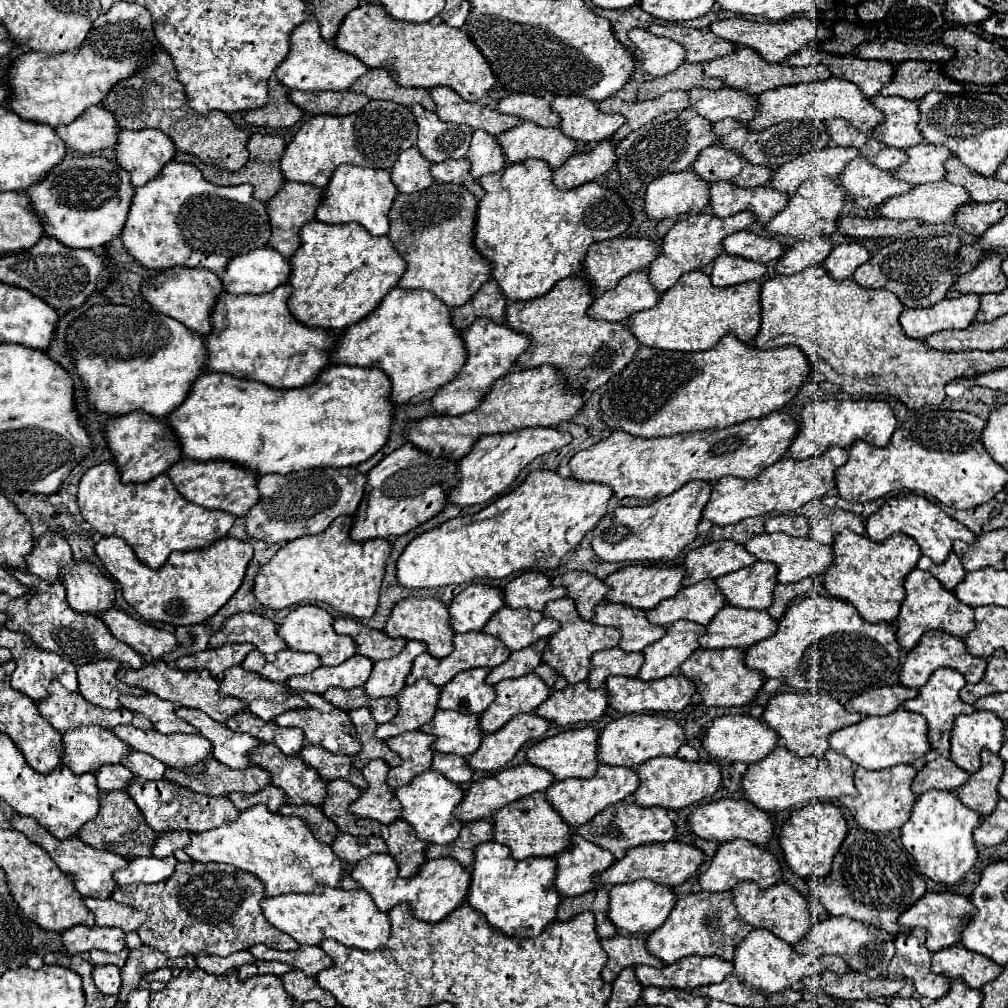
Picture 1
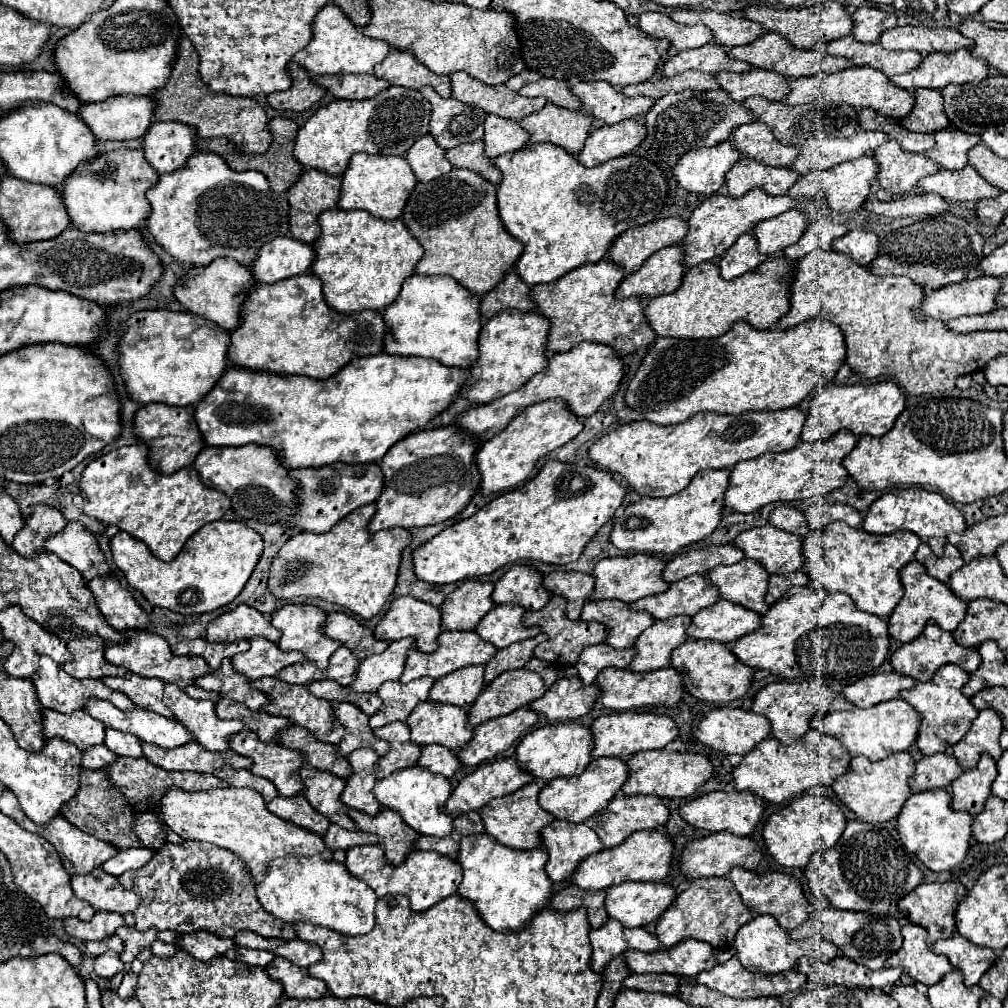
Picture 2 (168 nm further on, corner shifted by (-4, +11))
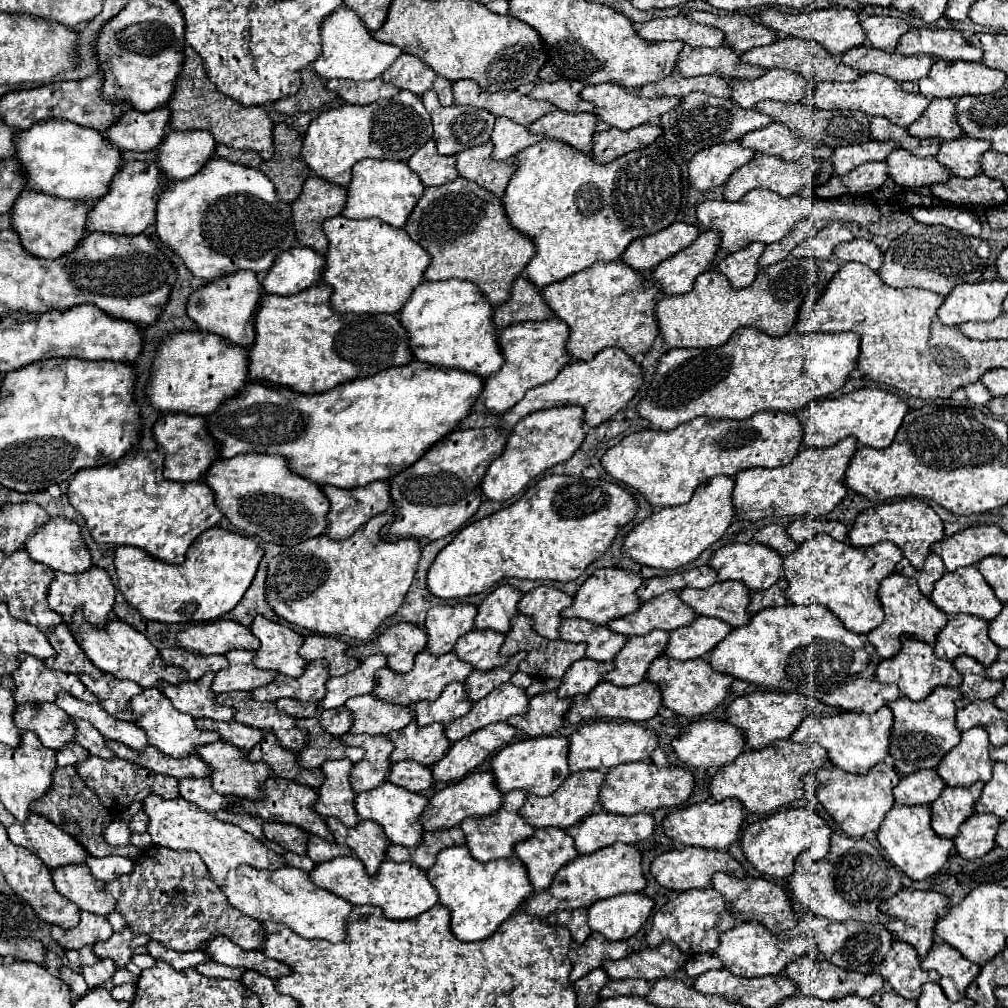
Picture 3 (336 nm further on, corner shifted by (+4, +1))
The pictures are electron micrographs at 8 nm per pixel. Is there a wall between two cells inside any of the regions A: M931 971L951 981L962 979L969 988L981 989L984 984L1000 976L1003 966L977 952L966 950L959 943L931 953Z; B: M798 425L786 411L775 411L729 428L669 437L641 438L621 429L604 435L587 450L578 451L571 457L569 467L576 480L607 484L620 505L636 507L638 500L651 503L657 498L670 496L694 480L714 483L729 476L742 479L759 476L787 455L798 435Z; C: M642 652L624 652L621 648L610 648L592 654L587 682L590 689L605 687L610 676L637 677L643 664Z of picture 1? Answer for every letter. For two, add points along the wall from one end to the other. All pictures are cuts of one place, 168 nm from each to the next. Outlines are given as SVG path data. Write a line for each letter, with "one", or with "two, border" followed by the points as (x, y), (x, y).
A: one
B: one
C: one

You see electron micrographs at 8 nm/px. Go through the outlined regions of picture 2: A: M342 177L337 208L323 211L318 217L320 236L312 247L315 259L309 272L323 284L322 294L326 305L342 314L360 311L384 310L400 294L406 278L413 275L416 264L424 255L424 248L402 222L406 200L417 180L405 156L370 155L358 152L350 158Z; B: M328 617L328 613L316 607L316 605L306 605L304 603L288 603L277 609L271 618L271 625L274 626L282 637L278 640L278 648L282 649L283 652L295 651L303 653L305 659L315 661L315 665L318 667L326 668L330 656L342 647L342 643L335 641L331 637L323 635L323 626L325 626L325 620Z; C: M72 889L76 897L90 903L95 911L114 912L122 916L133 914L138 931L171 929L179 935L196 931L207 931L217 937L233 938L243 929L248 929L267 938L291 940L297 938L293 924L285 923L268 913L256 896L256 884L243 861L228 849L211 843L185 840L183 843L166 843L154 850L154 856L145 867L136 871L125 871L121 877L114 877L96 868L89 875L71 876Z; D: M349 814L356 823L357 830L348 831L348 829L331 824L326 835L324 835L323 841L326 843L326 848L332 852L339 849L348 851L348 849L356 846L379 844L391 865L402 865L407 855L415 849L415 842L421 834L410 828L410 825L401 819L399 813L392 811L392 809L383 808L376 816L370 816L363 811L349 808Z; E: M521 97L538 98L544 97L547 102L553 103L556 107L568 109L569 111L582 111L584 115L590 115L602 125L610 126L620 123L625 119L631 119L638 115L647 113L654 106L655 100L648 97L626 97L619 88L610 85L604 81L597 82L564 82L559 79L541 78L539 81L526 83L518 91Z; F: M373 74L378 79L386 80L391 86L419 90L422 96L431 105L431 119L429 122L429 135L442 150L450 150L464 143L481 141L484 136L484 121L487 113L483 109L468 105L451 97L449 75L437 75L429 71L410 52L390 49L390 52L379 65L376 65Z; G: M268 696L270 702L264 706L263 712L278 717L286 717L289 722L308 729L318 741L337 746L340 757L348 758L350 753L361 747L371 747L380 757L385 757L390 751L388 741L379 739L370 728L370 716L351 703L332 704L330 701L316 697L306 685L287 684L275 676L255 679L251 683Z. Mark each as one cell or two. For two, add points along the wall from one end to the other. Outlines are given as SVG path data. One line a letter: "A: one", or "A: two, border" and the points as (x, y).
A: two, border (337, 208), (367, 210), (372, 215), (382, 219), (400, 218)
B: one
C: two, border (117, 877), (117, 880), (125, 888), (131, 890), (139, 898), (139, 904), (133, 913)
D: two, border (357, 829), (360, 828), (367, 832), (372, 832), (378, 838), (377, 843)
E: two, border (570, 85), (570, 91), (580, 102), (579, 110)
F: two, border (418, 89), (429, 85), (442, 97), (450, 97)
G: two, border (333, 704), (334, 715), (346, 730), (337, 746)

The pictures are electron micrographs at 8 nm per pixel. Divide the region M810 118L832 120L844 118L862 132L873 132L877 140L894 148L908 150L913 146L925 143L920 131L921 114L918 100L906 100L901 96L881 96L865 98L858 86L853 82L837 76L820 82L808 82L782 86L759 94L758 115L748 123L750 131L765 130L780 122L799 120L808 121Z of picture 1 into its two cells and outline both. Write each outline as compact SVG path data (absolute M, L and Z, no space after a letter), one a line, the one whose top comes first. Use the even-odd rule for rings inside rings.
M832 75L828 80L782 86L759 94L758 115L748 123L748 129L750 131L760 131L780 122L790 120L808 121L810 118L832 120L833 122L834 118L844 118L862 132L872 132L885 121L885 114L875 108L872 101L865 98L853 82Z
M881 95L870 100L885 114L885 121L872 131L877 140L904 150L925 143L919 127L921 114L918 100Z

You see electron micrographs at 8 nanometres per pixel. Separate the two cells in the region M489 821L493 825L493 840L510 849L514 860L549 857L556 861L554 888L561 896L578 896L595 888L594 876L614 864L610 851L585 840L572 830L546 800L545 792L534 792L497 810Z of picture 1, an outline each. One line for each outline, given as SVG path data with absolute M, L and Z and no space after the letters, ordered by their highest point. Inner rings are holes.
M534 792L519 798L497 810L489 821L493 825L493 840L510 849L514 860L525 860L532 857L553 858L558 852L567 848L573 830L562 820L558 812L546 800L545 792Z
M573 830L567 848L553 856L556 861L554 888L561 896L578 896L595 888L594 876L614 864L610 851L585 840Z

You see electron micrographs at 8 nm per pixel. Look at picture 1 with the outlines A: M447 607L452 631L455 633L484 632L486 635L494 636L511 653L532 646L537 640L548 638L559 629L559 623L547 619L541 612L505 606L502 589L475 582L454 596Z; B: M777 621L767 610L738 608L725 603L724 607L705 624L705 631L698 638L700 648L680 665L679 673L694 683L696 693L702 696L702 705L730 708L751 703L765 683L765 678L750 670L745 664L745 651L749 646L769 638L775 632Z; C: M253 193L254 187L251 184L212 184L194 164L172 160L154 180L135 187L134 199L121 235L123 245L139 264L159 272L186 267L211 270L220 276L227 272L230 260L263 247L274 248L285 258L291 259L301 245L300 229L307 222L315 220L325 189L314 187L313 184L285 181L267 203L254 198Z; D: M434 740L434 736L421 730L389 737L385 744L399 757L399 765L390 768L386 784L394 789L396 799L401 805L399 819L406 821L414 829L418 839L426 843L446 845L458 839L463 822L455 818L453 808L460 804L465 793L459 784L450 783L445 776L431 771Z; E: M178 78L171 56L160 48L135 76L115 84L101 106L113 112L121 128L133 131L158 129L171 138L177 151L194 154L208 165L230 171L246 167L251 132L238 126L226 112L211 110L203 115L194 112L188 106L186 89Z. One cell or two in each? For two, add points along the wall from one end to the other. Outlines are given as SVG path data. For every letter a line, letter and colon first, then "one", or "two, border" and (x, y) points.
A: two, border (504, 606), (487, 620), (481, 630)
B: two, border (700, 648), (725, 648), (731, 646), (738, 647), (744, 651)
C: two, border (267, 203), (266, 210), (270, 222), (270, 237), (267, 246)
D: two, border (430, 770), (428, 769), (415, 775), (407, 783), (394, 789)
E: one

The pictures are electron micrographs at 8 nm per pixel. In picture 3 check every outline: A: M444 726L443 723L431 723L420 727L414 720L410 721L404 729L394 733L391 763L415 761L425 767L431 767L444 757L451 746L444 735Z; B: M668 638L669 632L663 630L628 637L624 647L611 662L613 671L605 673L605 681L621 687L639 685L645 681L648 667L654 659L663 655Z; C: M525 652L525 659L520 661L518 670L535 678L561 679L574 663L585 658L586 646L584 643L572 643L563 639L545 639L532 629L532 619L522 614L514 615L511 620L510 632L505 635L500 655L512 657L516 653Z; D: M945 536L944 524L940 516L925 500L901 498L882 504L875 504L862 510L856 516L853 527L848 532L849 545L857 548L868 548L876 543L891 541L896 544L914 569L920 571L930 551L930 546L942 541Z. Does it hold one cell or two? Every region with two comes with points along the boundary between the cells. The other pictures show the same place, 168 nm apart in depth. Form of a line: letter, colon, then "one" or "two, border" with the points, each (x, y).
A: one
B: one
C: one
D: one

